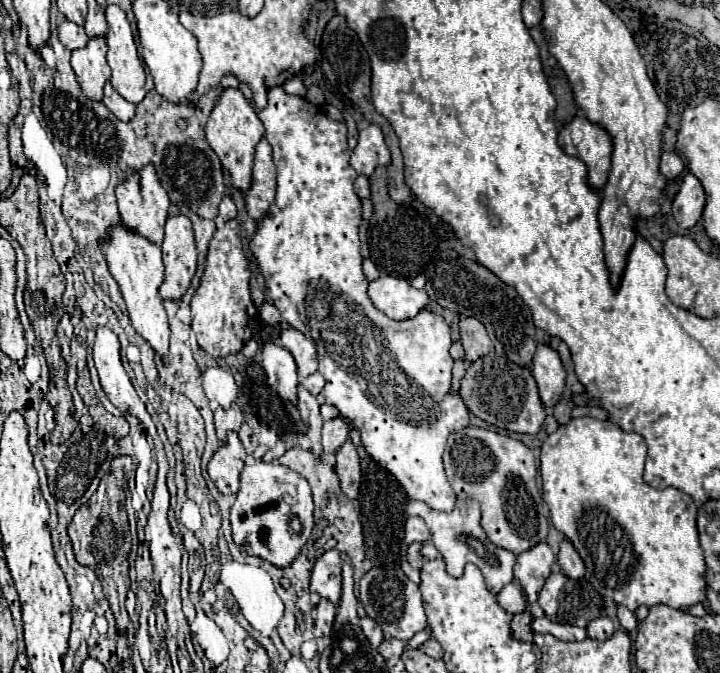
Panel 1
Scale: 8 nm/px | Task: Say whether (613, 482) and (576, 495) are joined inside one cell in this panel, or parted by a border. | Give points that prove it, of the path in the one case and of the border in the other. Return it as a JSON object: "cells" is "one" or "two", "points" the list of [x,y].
{"cells":"one","points":[[594,495]]}

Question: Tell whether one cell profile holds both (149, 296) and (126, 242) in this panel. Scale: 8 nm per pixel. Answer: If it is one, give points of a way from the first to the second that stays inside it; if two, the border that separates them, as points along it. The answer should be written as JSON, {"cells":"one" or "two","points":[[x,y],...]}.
{"cells":"one","points":[[145,291]]}

